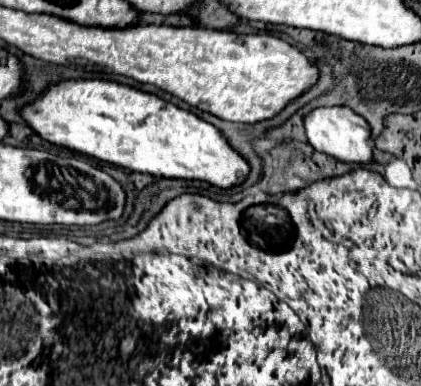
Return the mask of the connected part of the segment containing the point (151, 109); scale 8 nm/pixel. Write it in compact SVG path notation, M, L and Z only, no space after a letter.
M79 78L79 80L55 82L47 86L47 90L39 94L31 104L25 104L19 114L23 122L43 140L133 172L143 172L163 178L203 180L219 188L229 188L243 182L249 172L249 164L227 144L227 140L221 136L221 132L215 126L207 124L205 120L201 120L197 114L189 110L181 110L175 104L165 102L155 94L141 92L113 80Z

